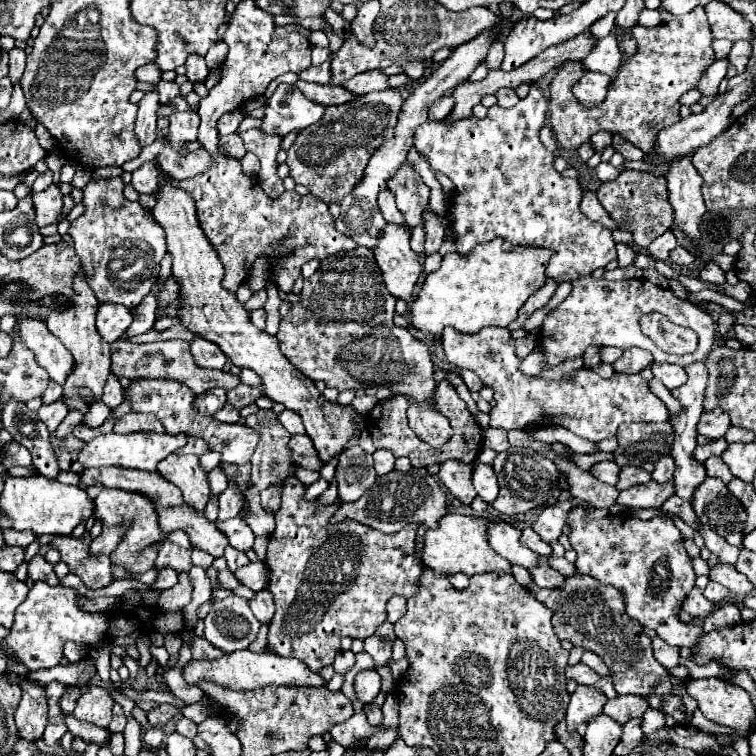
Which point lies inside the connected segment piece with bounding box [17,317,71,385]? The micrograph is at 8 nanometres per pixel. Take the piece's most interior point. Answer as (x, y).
(50, 354)

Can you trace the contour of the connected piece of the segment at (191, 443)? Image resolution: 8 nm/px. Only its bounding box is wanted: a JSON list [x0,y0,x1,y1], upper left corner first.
[179,437,209,455]

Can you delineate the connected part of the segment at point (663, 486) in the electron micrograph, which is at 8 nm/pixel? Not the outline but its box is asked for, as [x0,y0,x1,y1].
[617,481,675,509]

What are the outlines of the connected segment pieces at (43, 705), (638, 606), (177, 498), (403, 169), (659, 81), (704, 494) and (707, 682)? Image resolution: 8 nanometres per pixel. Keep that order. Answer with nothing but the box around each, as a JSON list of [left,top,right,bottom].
[[15,681,49,741],[567,507,701,647],[79,467,229,557],[387,161,431,227],[549,7,713,157],[693,477,745,537],[685,677,755,735]]

